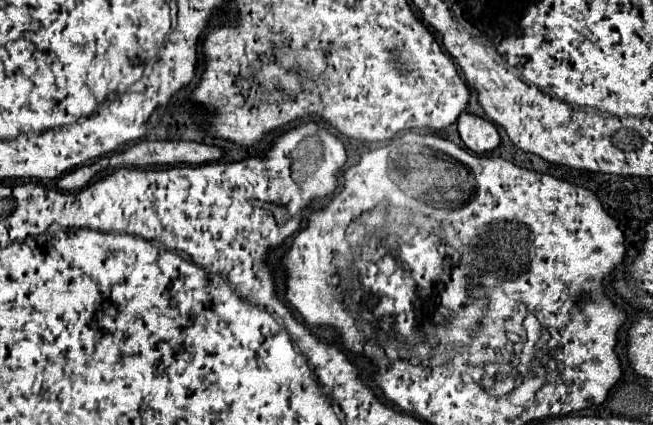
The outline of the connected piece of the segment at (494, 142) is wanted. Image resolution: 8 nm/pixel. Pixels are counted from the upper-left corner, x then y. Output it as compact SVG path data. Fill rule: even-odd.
M465 112L459 116L457 126L463 144L475 154L485 154L499 146L499 132L489 120Z

